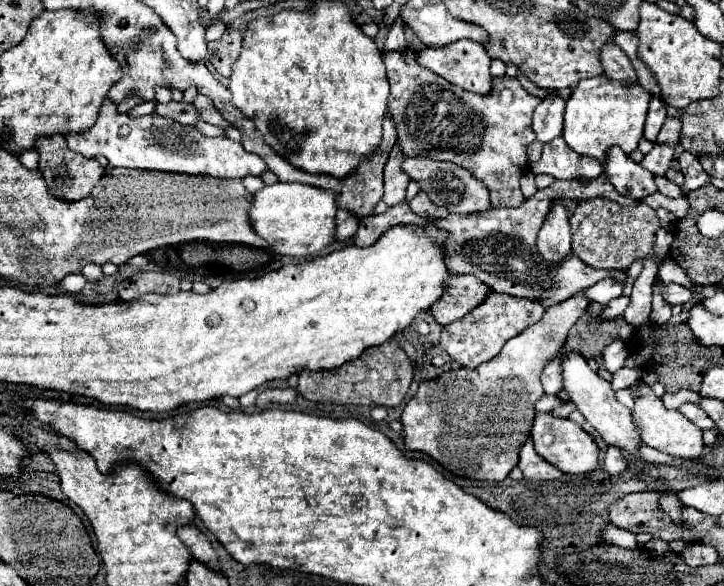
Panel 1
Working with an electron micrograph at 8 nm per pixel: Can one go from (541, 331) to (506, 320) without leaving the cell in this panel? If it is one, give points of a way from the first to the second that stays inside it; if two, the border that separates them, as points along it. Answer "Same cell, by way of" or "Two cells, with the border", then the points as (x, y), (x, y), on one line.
Two cells, with the border (494, 358), (494, 356), (500, 353), (500, 350), (502, 350), (504, 344), (510, 338), (518, 336), (526, 328), (539, 322), (545, 314), (545, 309)

